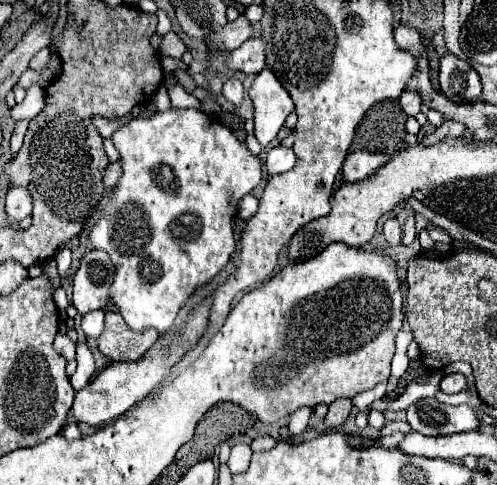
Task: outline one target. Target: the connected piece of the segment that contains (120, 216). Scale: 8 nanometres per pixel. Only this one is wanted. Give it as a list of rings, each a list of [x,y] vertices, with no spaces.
[[[171,108],[167,112],[159,112],[159,114],[153,114],[151,118],[145,118],[145,120],[131,120],[127,126],[119,128],[115,134],[113,134],[113,142],[117,146],[117,150],[121,152],[121,164],[123,164],[123,174],[119,178],[119,182],[115,184],[113,192],[111,192],[111,200],[107,204],[107,210],[105,214],[99,218],[99,222],[93,226],[91,234],[89,234],[89,240],[93,242],[93,246],[97,250],[105,250],[111,258],[111,262],[115,264],[117,268],[117,276],[115,276],[115,282],[113,282],[113,288],[111,288],[111,300],[113,304],[119,308],[121,316],[125,318],[127,326],[133,328],[135,332],[143,332],[145,328],[155,328],[157,332],[167,332],[179,310],[187,304],[187,300],[203,286],[207,286],[217,274],[219,270],[227,264],[227,260],[231,258],[233,250],[235,250],[235,238],[231,234],[231,218],[235,218],[237,214],[237,202],[249,194],[259,182],[261,182],[261,162],[257,156],[253,156],[245,144],[241,144],[231,130],[227,130],[223,124],[211,120],[207,114],[203,112],[197,112],[197,110],[179,110],[179,108]]]

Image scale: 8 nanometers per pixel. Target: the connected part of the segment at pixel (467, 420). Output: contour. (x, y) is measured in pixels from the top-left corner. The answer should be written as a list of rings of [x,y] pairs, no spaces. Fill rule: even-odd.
[[[459,361],[458,372],[467,377],[471,402],[449,406],[437,402],[435,398],[423,398],[411,404],[407,408],[407,422],[415,432],[425,436],[449,436],[479,430],[481,418],[477,414],[477,404],[481,400],[477,396],[472,368],[466,362]]]

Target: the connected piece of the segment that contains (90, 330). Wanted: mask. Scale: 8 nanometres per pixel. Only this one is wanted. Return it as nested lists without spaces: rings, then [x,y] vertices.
[[[95,310],[95,312],[85,314],[83,320],[81,320],[81,328],[83,328],[85,336],[97,338],[103,332],[103,318],[105,318],[103,310]]]

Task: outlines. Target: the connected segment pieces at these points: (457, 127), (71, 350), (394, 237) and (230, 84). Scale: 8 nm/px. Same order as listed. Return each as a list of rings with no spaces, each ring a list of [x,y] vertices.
[[[445,120],[433,134],[429,134],[429,136],[423,138],[423,144],[435,144],[435,142],[447,138],[447,136],[451,136],[451,138],[459,138],[459,136],[463,136],[463,132],[465,132],[465,126],[463,126],[461,122]]]
[[[57,334],[57,338],[55,338],[55,350],[65,360],[75,360],[75,344],[65,334]]]
[[[389,218],[385,222],[385,226],[383,226],[383,232],[385,232],[385,240],[391,246],[399,246],[401,244],[401,226],[399,226],[397,218]]]
[[[229,78],[223,84],[223,96],[231,102],[231,104],[241,104],[243,100],[243,84],[237,78]]]

